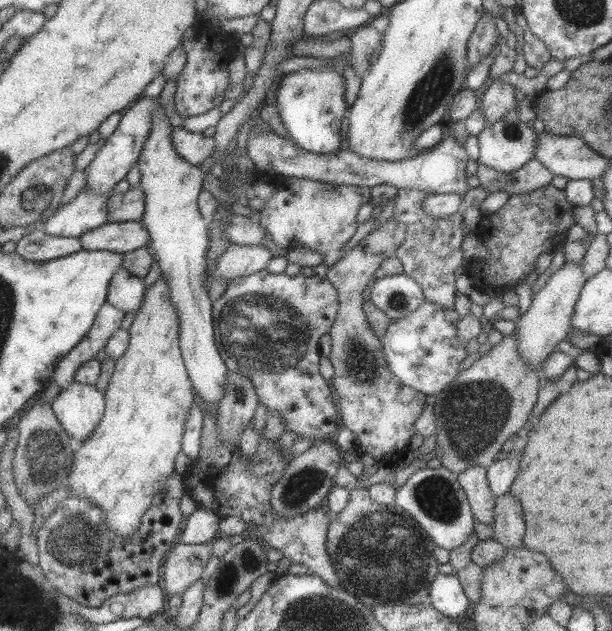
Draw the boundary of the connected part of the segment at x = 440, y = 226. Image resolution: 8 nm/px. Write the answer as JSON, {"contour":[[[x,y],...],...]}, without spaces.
{"contour":[[[415,188],[398,189],[397,201],[395,201],[392,218],[394,221],[405,225],[405,238],[396,250],[395,256],[402,263],[402,273],[413,278],[421,288],[425,301],[435,303],[439,309],[451,311],[454,308],[456,296],[455,276],[453,271],[457,267],[463,267],[466,260],[461,257],[459,247],[465,235],[461,225],[462,210],[455,214],[435,217],[420,207],[423,200],[429,196]]]}

